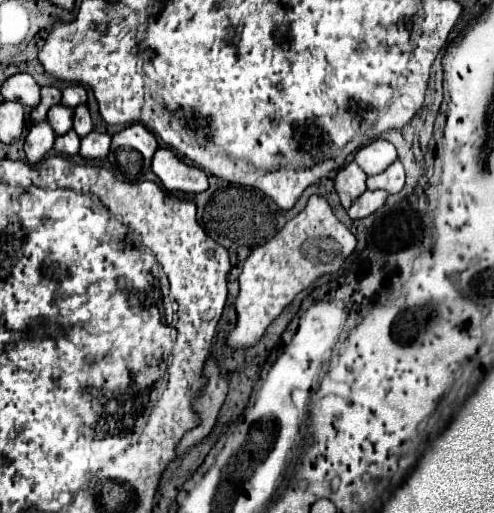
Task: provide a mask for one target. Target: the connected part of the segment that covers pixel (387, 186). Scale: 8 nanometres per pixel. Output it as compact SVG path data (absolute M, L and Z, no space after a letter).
M399 160L393 162L385 172L367 178L369 190L385 190L389 194L397 194L403 190L403 186L405 186L405 170Z

